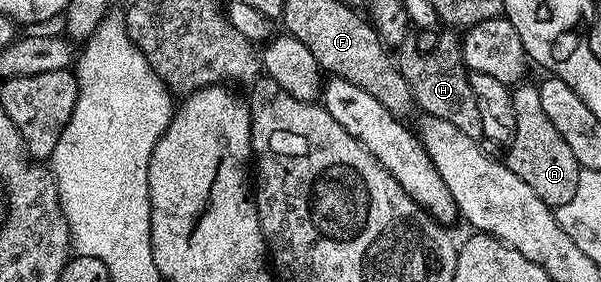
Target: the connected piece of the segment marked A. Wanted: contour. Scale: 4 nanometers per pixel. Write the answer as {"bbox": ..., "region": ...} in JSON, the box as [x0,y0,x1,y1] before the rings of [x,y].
{"bbox":[503,81,581,209],"region":[[[522,81],[512,88],[513,108],[515,109],[515,137],[507,145],[509,151],[503,155],[503,162],[551,209],[567,205],[571,197],[575,197],[575,189],[579,189],[579,173],[581,166],[575,161],[567,141],[555,129],[555,124],[547,118],[539,98],[539,86],[536,82]]]}

